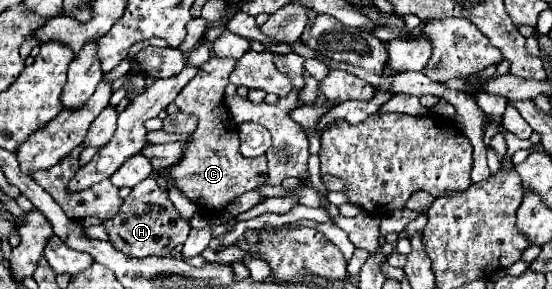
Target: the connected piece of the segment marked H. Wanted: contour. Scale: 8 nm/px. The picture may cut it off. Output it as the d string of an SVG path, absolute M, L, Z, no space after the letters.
M152 175L132 189L120 213L104 221L104 227L110 235L112 245L116 245L116 249L132 257L166 257L172 253L174 247L182 245L190 233L190 223L178 213L178 209L168 199L168 193L158 185L158 179Z

